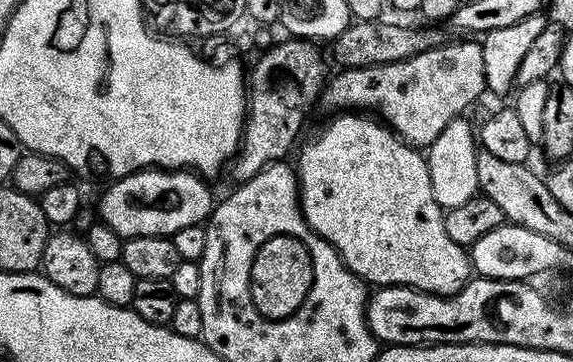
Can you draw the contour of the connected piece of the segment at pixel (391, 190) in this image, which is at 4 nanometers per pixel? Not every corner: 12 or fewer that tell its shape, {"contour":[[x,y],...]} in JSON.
{"contour":[[365,111],[296,154],[305,222],[373,287],[471,279],[426,154]]}

